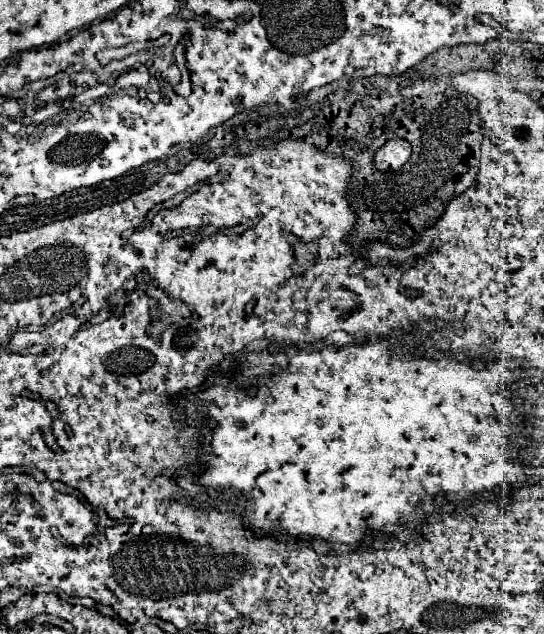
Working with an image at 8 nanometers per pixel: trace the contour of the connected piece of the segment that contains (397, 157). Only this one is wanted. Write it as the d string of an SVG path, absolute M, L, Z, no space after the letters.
M402 138L388 140L374 156L374 164L381 172L399 170L406 164L412 154L412 146Z

